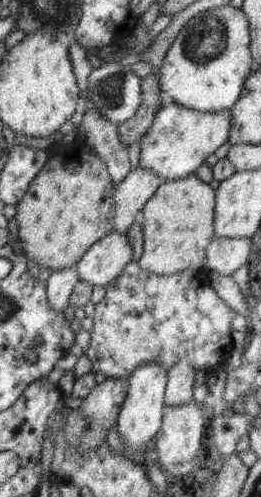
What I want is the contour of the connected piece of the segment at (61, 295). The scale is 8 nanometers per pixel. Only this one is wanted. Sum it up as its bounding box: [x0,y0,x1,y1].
[46,265,79,311]

